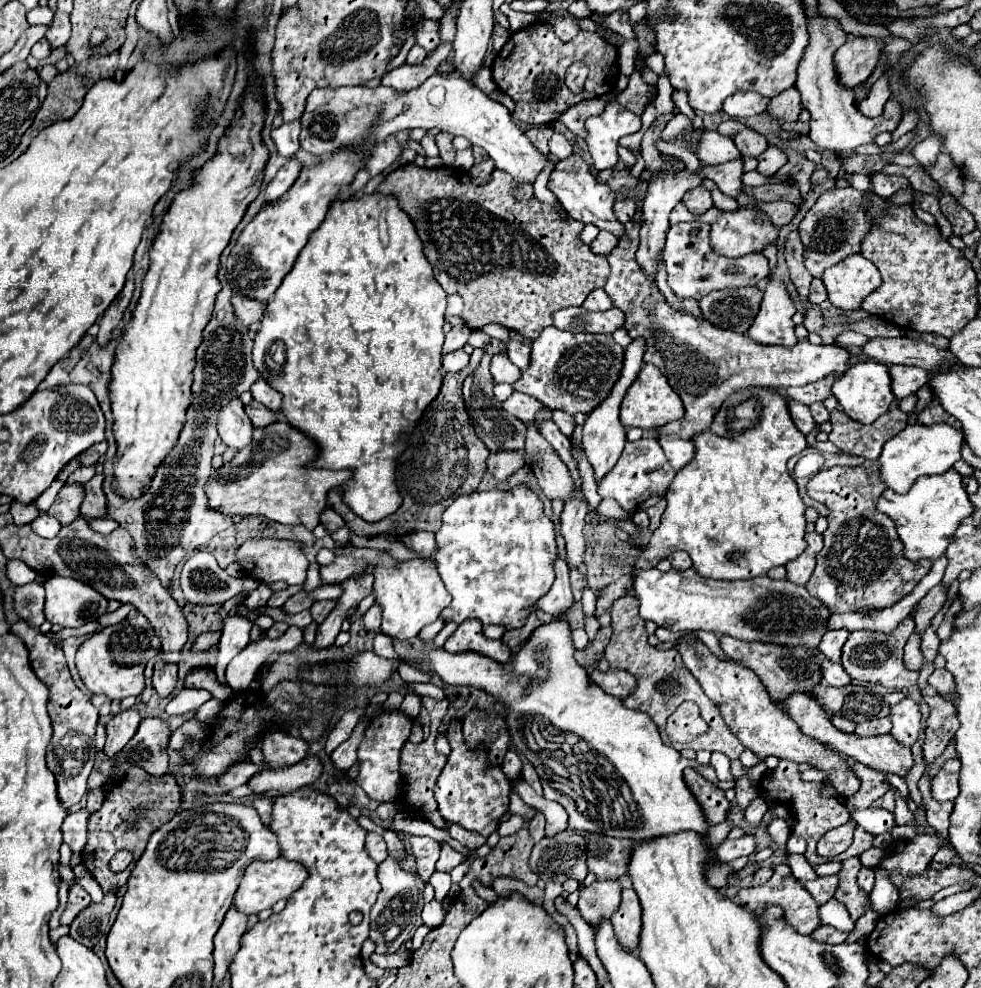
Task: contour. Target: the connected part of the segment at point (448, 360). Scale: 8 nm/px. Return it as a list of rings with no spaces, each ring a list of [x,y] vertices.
[[[455,350],[451,354],[443,356],[443,368],[447,372],[459,372],[469,364],[469,354],[465,354],[463,350]]]

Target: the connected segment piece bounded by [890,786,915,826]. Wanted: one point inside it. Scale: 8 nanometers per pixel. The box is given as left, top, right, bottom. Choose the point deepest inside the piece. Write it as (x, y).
(903, 815)

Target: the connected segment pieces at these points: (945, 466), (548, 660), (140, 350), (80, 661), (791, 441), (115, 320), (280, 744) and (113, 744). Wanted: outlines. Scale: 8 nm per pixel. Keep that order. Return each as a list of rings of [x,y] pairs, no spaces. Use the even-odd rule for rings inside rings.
[[[943,422],[931,426],[925,424],[907,426],[895,438],[885,442],[883,452],[879,456],[879,480],[897,494],[907,494],[907,490],[911,490],[911,486],[921,476],[933,476],[951,470],[951,466],[961,458],[961,442],[963,432]]]
[[[563,614],[535,628],[519,650],[511,654],[509,662],[499,664],[473,650],[453,654],[445,648],[427,650],[425,662],[445,684],[473,686],[505,704],[513,744],[535,766],[543,784],[543,796],[559,802],[567,810],[571,828],[581,832],[603,832],[631,842],[649,840],[679,830],[695,830],[703,836],[707,834],[709,824],[703,820],[697,800],[683,782],[683,770],[687,766],[695,766],[695,762],[683,758],[675,748],[665,746],[655,722],[651,722],[647,714],[625,708],[617,696],[603,692],[599,684],[591,680],[589,672],[575,660],[571,626]]]
[[[249,84],[243,98],[243,116],[231,124],[227,134],[219,140],[217,156],[207,162],[195,174],[195,186],[183,190],[173,200],[169,212],[163,218],[161,232],[157,234],[149,256],[149,272],[143,280],[141,298],[133,310],[131,322],[123,330],[123,340],[117,346],[115,364],[111,370],[111,408],[113,408],[113,432],[117,438],[117,458],[115,458],[115,490],[125,498],[137,498],[145,486],[149,486],[155,468],[175,446],[175,440],[183,428],[185,410],[191,404],[191,382],[195,368],[195,350],[201,344],[201,332],[207,326],[213,302],[221,284],[217,280],[219,256],[229,244],[235,226],[241,222],[247,206],[259,194],[263,180],[263,168],[269,152],[261,140],[263,128],[263,98],[259,88]]]
[[[133,614],[115,626],[91,634],[77,650],[77,670],[91,694],[105,694],[111,700],[139,696],[145,688],[145,664],[159,652],[159,648],[161,642],[151,630],[147,618],[143,614]]]
[[[749,390],[735,394],[727,400],[717,412],[709,430],[697,434],[693,438],[697,454],[695,458],[677,472],[669,490],[667,490],[667,508],[661,516],[661,526],[653,532],[649,546],[639,556],[635,568],[657,566],[659,560],[667,558],[667,554],[675,550],[689,552],[693,560],[693,568],[713,580],[749,580],[757,576],[765,576],[775,566],[785,566],[795,560],[805,550],[805,504],[799,496],[795,480],[787,472],[787,460],[793,454],[799,454],[807,448],[807,440],[799,434],[793,424],[787,400],[775,390]],[[747,398],[757,398],[761,404],[761,420],[741,434],[731,434],[727,428],[727,410],[731,410],[737,402]]]
[[[129,274],[129,278],[125,280],[125,288],[121,290],[121,294],[117,294],[117,298],[111,302],[111,306],[107,308],[107,312],[103,314],[103,318],[99,322],[99,334],[97,334],[97,344],[99,346],[107,346],[107,342],[111,340],[113,328],[121,322],[123,312],[129,306],[131,296],[133,296],[133,278]]]
[[[273,728],[265,738],[263,738],[263,756],[265,762],[271,768],[279,766],[289,766],[305,758],[309,752],[309,742],[295,738],[291,734],[285,734],[277,728]]]
[[[135,708],[123,710],[117,716],[113,716],[107,724],[107,742],[105,742],[105,754],[107,756],[115,756],[119,750],[123,750],[123,746],[133,738],[137,726],[141,722],[141,716]]]

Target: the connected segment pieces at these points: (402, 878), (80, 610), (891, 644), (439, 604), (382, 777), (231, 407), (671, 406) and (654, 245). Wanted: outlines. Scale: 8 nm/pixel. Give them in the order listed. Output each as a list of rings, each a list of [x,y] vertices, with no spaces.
[[[387,858],[385,862],[379,864],[377,876],[381,882],[381,892],[379,892],[379,898],[371,910],[369,938],[375,942],[377,954],[395,954],[399,950],[399,946],[405,940],[409,940],[411,932],[415,930],[415,906],[419,900],[419,886],[417,886],[415,874],[401,870],[397,860],[393,860],[393,858]]]
[[[53,576],[45,582],[45,592],[45,618],[63,628],[79,628],[91,620],[99,620],[109,606],[103,594],[75,578]]]
[[[905,618],[897,630],[891,634],[877,634],[877,632],[851,632],[845,646],[843,646],[843,656],[841,664],[845,672],[851,676],[855,682],[873,682],[873,684],[883,684],[893,690],[901,690],[907,686],[915,686],[919,672],[913,672],[905,666],[903,662],[903,646],[907,638],[913,632],[913,618]]]
[[[415,530],[405,536],[399,536],[397,540],[405,544],[409,550],[413,550],[417,558],[401,562],[395,560],[389,550],[381,550],[379,562],[373,566],[373,576],[375,576],[373,592],[375,592],[375,602],[383,608],[381,630],[393,638],[407,640],[417,636],[427,624],[433,624],[441,616],[445,606],[451,604],[451,594],[447,594],[443,580],[435,570],[435,556],[437,556],[435,534]]]
[[[399,710],[383,712],[381,716],[371,720],[365,740],[361,742],[361,746],[357,750],[361,770],[359,770],[359,776],[355,778],[355,782],[367,792],[369,798],[373,798],[377,802],[393,802],[395,796],[399,794],[399,788],[401,788],[399,754],[401,754],[405,742],[409,740],[409,734],[411,734],[411,718]]]
[[[233,398],[227,406],[219,410],[219,438],[225,442],[227,448],[235,452],[247,448],[251,444],[253,424],[245,414],[245,406],[239,398]]]
[[[645,364],[621,402],[621,424],[625,428],[637,426],[643,430],[653,430],[653,428],[659,428],[667,422],[673,422],[679,418],[683,418],[681,398],[675,394],[675,390],[669,386],[667,378],[661,374],[661,370],[657,366]]]
[[[689,170],[683,172],[667,172],[663,178],[657,178],[653,182],[649,182],[649,192],[647,198],[643,202],[643,226],[641,226],[641,238],[639,238],[639,250],[637,250],[637,262],[641,266],[641,270],[655,280],[655,270],[657,270],[657,258],[663,250],[663,242],[665,242],[665,234],[669,230],[669,212],[673,210],[673,206],[683,198],[683,194],[695,186],[701,184],[703,178],[699,178],[697,174],[691,174]]]

